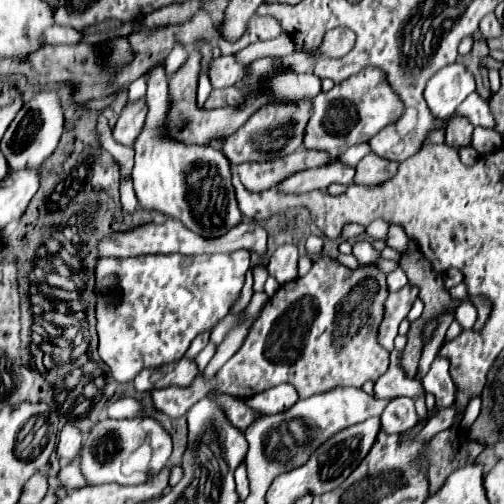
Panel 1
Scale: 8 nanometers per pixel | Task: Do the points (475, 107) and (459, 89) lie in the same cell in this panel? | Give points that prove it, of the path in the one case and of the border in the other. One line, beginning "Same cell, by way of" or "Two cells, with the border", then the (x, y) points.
Two cells, with the border (451, 117), (457, 111), (457, 108), (471, 94), (473, 94), (473, 92), (476, 92)

